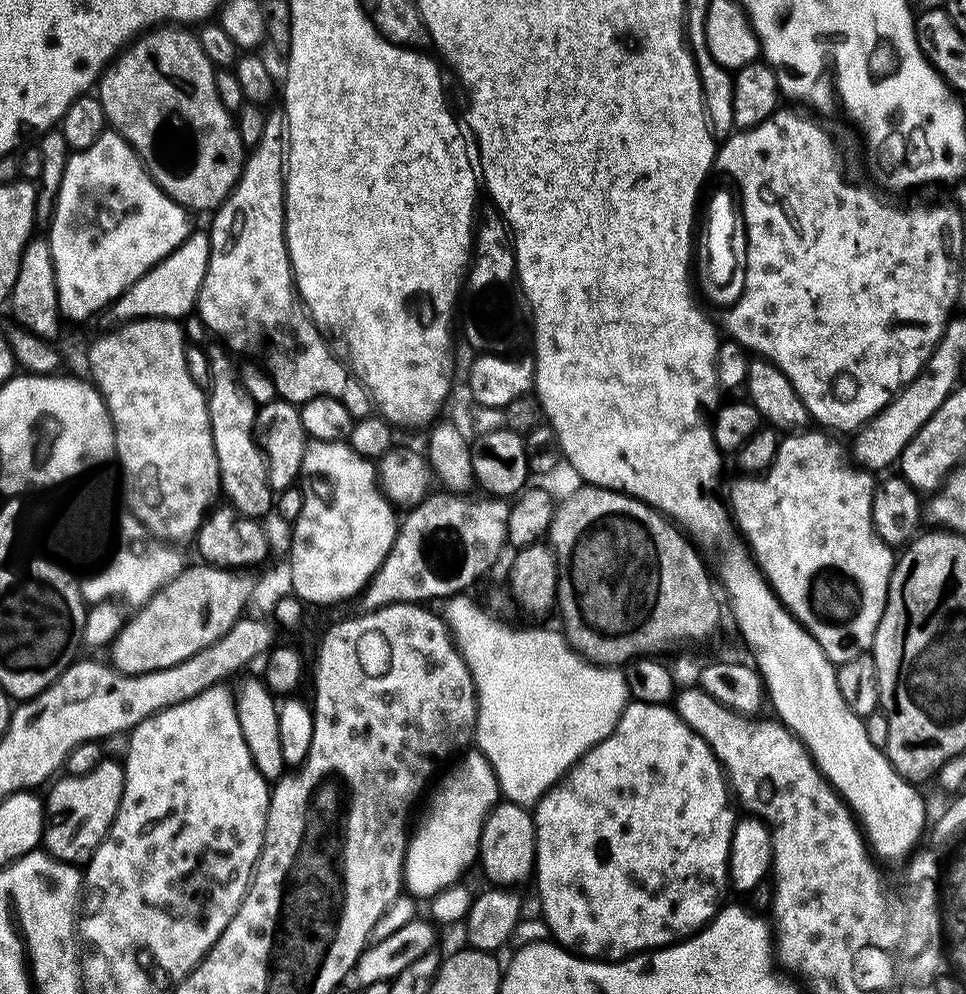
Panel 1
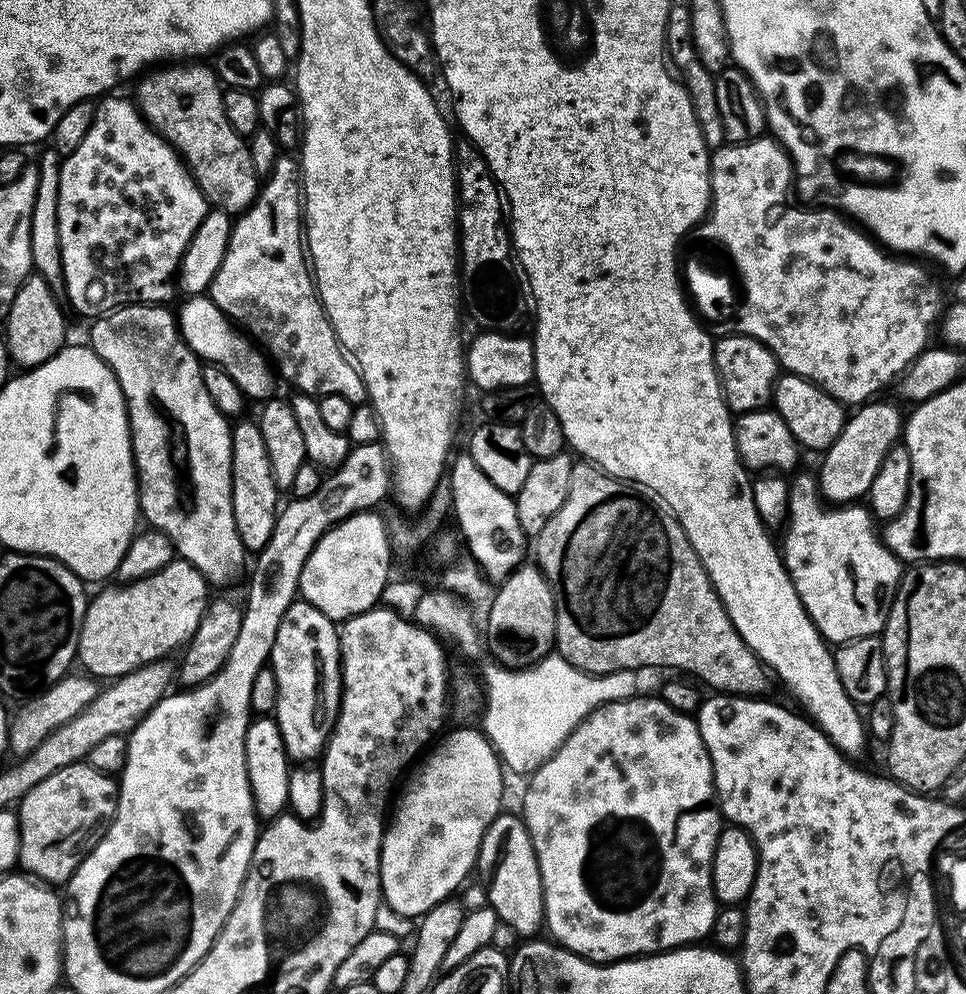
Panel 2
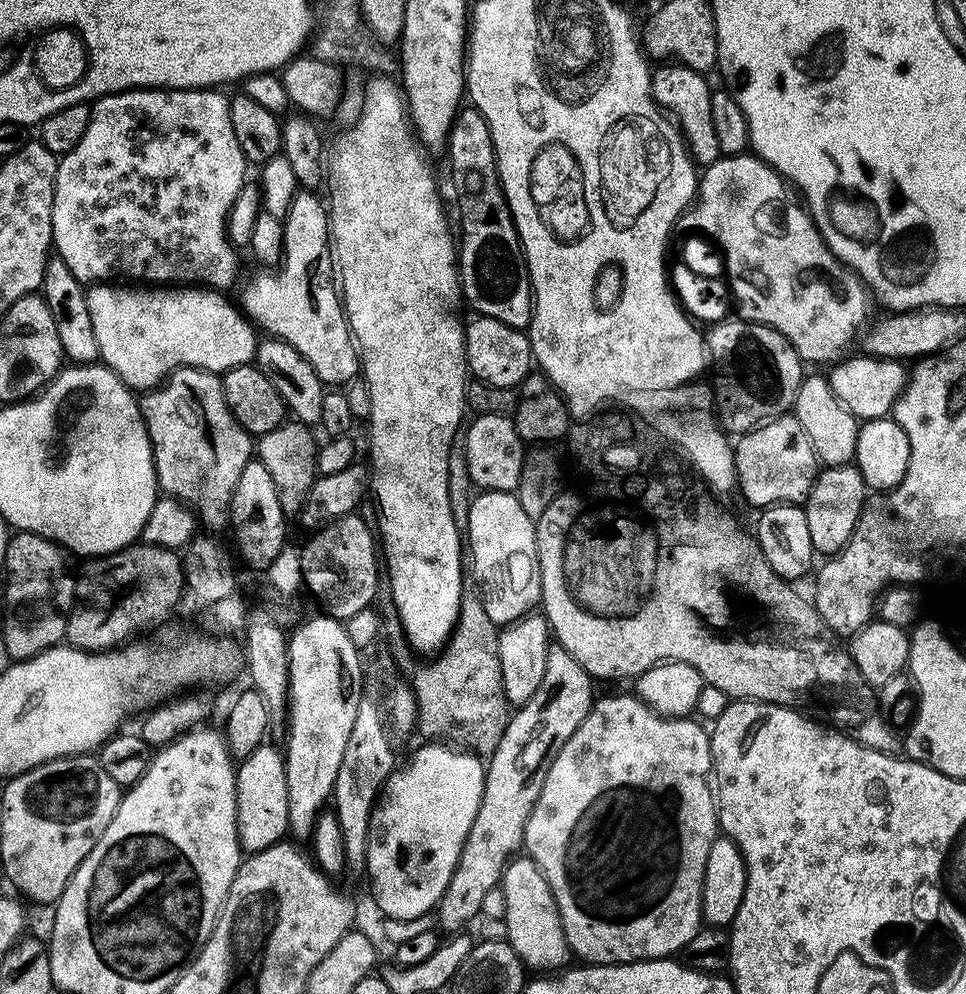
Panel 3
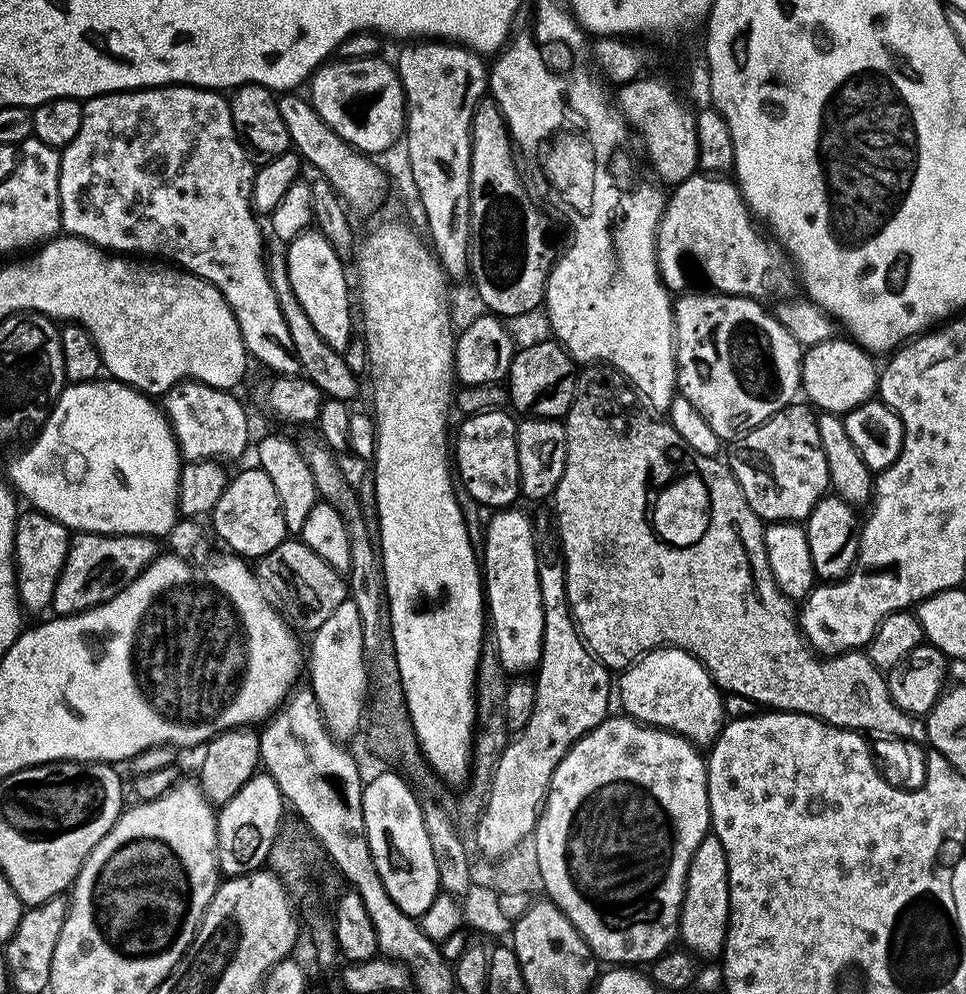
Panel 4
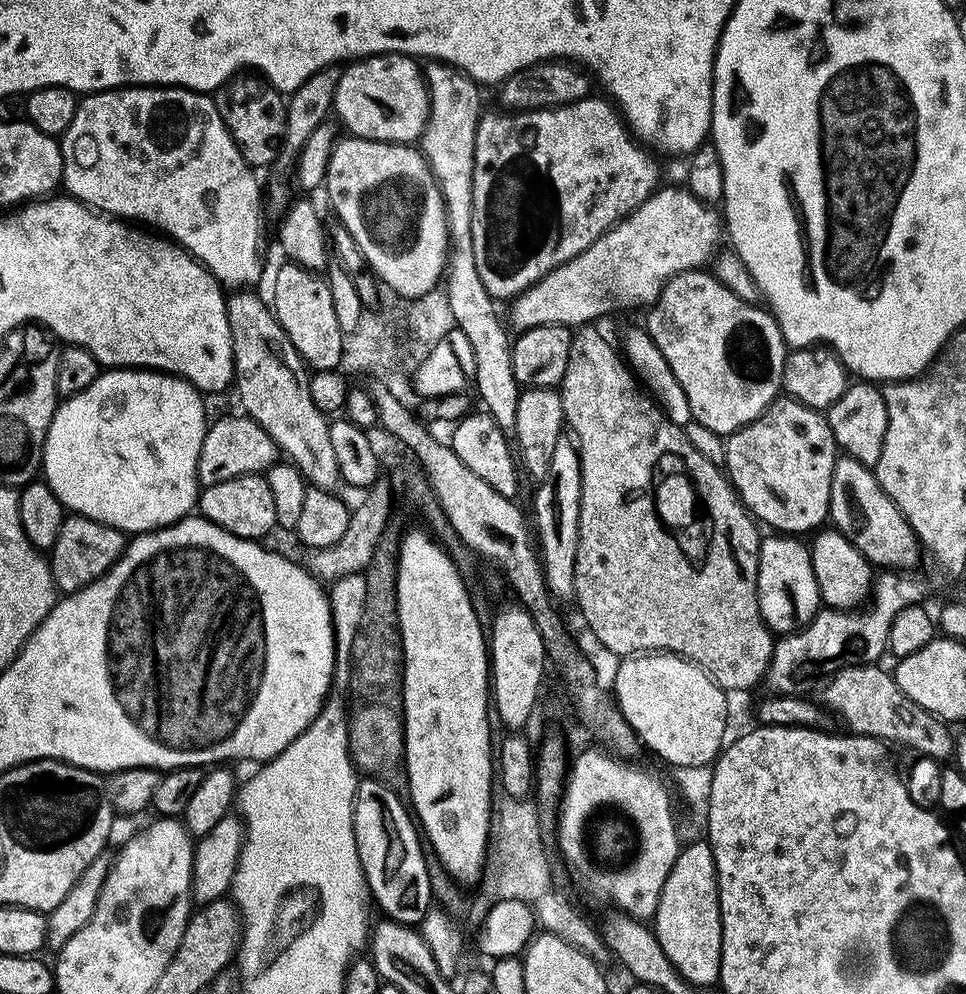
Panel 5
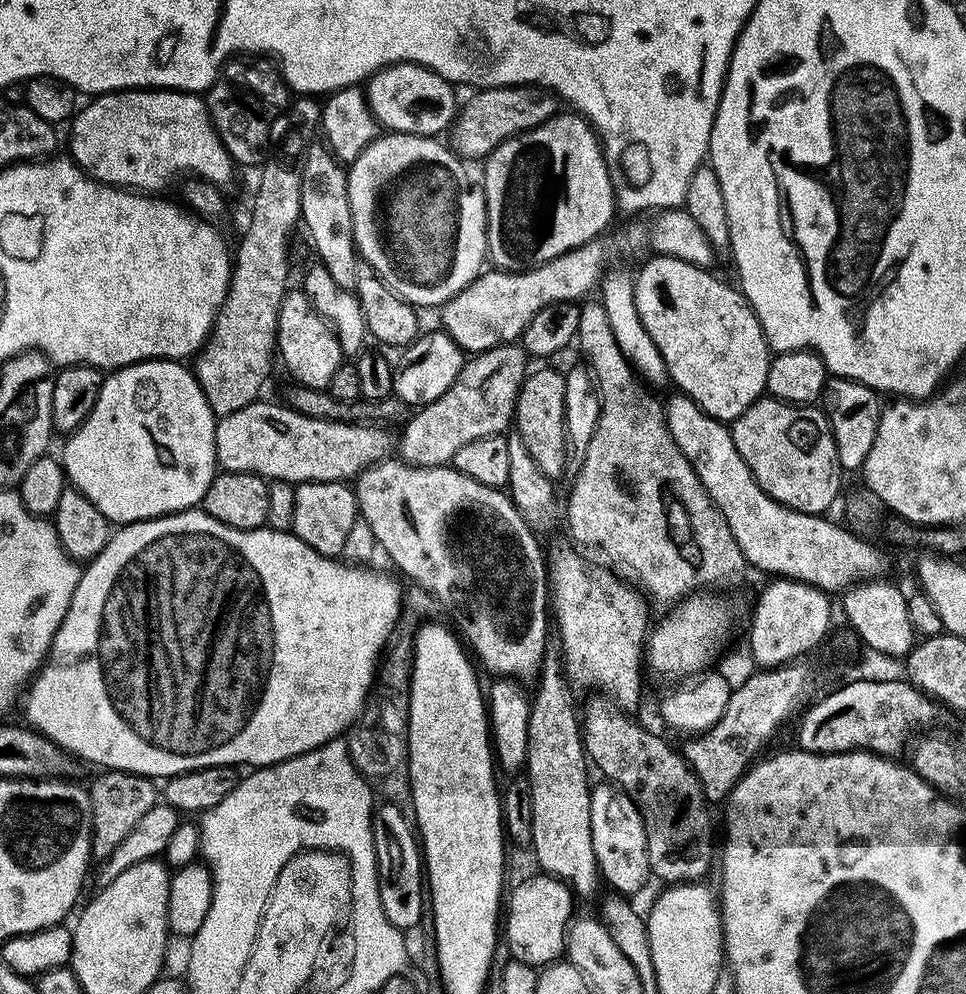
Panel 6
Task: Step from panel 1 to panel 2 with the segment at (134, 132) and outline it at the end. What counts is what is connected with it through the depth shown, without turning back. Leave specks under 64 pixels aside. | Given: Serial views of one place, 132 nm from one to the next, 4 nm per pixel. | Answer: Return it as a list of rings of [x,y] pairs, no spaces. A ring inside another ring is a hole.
[[[172,62],[167,66],[156,66],[145,71],[139,77],[138,83],[140,85],[136,88],[136,96],[134,95],[136,107],[158,135],[180,153],[180,159],[187,164],[196,185],[204,191],[205,198],[229,214],[239,214],[247,210],[255,202],[262,180],[254,170],[248,140],[240,136],[226,118],[224,92],[211,67],[204,62]]]

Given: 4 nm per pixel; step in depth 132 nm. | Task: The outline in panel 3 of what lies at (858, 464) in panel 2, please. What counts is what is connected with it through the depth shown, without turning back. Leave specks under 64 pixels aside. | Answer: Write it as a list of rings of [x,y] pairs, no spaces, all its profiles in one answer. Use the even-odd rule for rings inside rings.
[[[855,463],[839,464],[817,471],[816,481],[812,483],[810,494],[803,505],[806,522],[810,525],[813,553],[820,555],[821,552],[821,557],[824,558],[832,558],[840,553],[854,534],[860,509],[865,503],[866,489],[862,482],[862,474],[857,470]]]

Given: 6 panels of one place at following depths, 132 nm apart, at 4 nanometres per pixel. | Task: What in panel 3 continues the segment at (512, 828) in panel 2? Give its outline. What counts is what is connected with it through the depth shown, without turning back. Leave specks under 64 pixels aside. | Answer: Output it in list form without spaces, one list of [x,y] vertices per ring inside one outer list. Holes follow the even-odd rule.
[[[520,854],[509,860],[498,887],[505,896],[503,919],[508,927],[506,939],[508,945],[518,954],[525,969],[537,968],[535,971],[540,974],[552,974],[563,969],[569,963],[567,960],[570,960],[570,949],[560,921],[560,911],[554,902],[550,882],[546,882],[542,870],[532,857]]]

